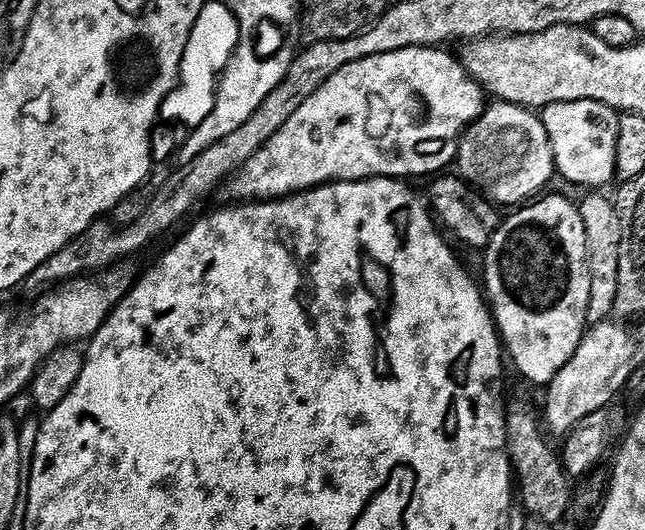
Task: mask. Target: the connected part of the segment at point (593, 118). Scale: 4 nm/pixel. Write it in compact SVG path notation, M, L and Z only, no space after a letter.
M579 100L578 102L554 102L542 109L544 129L548 135L552 161L556 164L555 175L572 184L581 184L584 190L608 190L613 187L616 166L616 131L620 128L617 113L602 102Z

